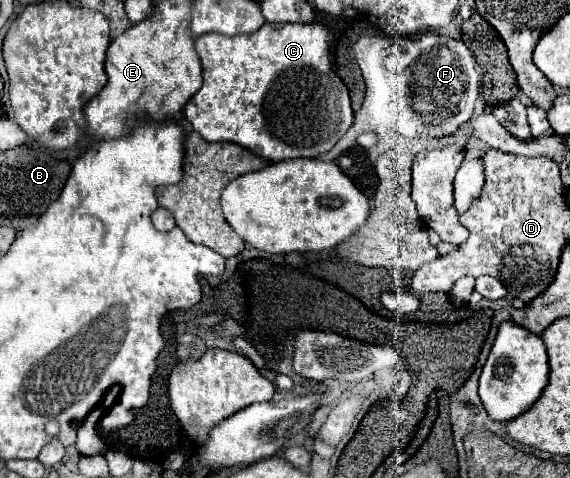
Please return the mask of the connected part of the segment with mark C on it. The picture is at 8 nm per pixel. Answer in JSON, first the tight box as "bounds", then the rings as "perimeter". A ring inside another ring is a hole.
{"bounds":[184,24,354,162],"perimeter":[[[264,24],[250,36],[204,34],[196,38],[196,52],[204,68],[202,88],[184,106],[184,116],[206,142],[234,142],[254,154],[282,162],[290,158],[318,158],[354,124],[348,88],[334,74],[328,52],[328,30],[322,24]]]}

